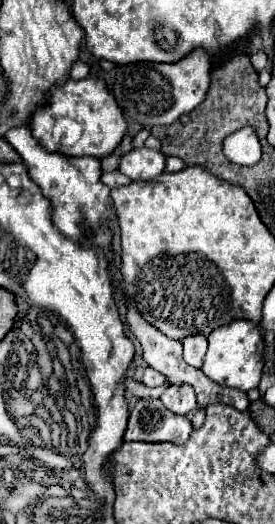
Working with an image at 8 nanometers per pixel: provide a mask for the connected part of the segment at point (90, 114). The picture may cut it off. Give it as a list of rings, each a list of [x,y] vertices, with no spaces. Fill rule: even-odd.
[[[89,76],[85,80],[71,80],[71,82],[67,82],[67,86],[51,88],[47,96],[49,96],[47,106],[37,110],[31,118],[31,134],[35,140],[39,140],[39,144],[47,152],[59,152],[65,156],[93,156],[99,160],[115,152],[115,148],[119,146],[119,142],[123,140],[123,136],[127,132],[127,124],[125,124],[125,118],[115,102],[115,98],[111,96],[111,92],[107,90],[107,84],[101,78]],[[55,114],[57,114],[57,118],[63,118],[63,116],[73,118],[83,126],[83,134],[77,144],[61,146],[61,144],[53,142],[51,130],[57,120]]]

